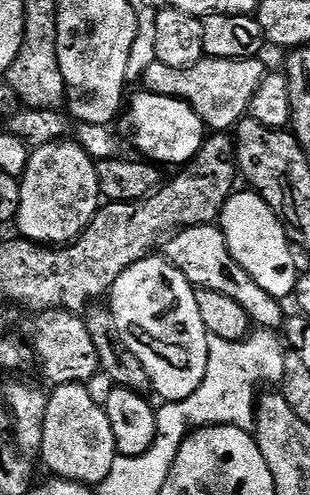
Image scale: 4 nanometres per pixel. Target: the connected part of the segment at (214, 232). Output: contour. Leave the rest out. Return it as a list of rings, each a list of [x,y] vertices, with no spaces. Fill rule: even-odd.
[[[204,224],[194,228],[183,228],[180,232],[173,233],[168,237],[167,243],[163,248],[163,255],[166,260],[170,260],[197,288],[210,288],[219,290],[219,294],[227,294],[235,298],[243,305],[251,309],[251,316],[257,320],[262,329],[277,330],[285,322],[285,313],[281,307],[282,303],[267,294],[255,281],[249,278],[235,262],[231,250],[227,246],[224,234],[220,227],[213,224]]]

